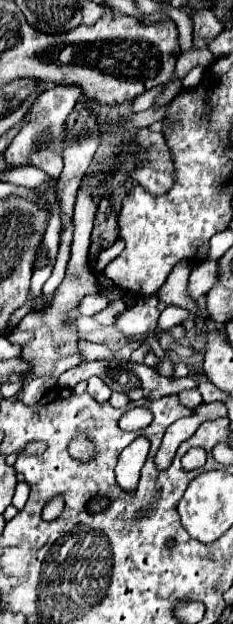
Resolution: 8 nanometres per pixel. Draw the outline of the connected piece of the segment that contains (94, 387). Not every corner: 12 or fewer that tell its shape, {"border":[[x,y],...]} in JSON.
{"border":[[91,377],[87,393],[99,403],[109,401],[109,389],[99,377]]}

